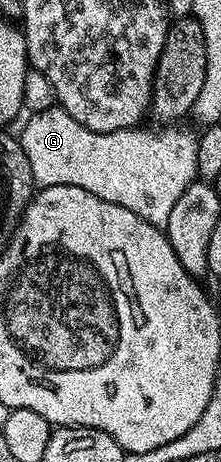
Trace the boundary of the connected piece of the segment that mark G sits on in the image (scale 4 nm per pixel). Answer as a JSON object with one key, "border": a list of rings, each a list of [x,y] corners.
{"border":[[[51,106],[45,111],[34,112],[25,121],[24,128],[18,131],[26,161],[30,161],[33,184],[37,188],[78,185],[78,189],[86,189],[86,193],[94,193],[94,197],[102,197],[102,201],[122,205],[122,209],[138,213],[142,221],[164,229],[178,197],[197,178],[198,149],[194,131],[192,135],[191,129],[182,127],[184,125],[168,125],[156,129],[160,131],[140,131],[136,127],[127,127],[110,133],[98,133],[94,129],[86,129],[86,125],[78,125],[78,121],[74,121],[74,117],[70,117],[70,113],[66,113],[63,107]]]}

